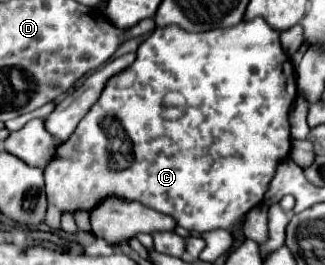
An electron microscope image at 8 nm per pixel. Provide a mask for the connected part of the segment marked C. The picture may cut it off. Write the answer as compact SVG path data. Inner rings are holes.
M255 17L253 21L241 21L233 27L221 27L221 29L211 29L211 31L203 31L203 33L189 33L185 29L181 29L179 25L165 25L165 27L157 27L137 49L137 59L135 63L117 73L117 77L109 79L109 83L105 85L97 105L93 105L93 109L81 119L81 123L77 125L73 137L59 145L57 157L47 165L45 169L45 191L47 191L47 199L51 203L55 203L61 211L75 211L75 209L87 209L91 211L103 197L107 195L121 195L125 199L135 199L141 201L147 207L157 209L159 213L167 213L171 215L177 225L185 227L187 231L213 231L213 229L233 229L233 225L237 223L237 217L245 217L245 213L249 209L253 209L255 205L261 203L261 197L269 185L269 177L273 177L273 165L277 165L277 161L281 161L281 157L287 157L289 149L291 149L291 141L289 141L289 111L293 101L297 99L297 81L295 81L295 67L291 63L291 59L285 55L285 51L281 49L279 43L279 33L267 25L267 21L263 17ZM169 91L179 91L185 99L187 99L187 113L181 119L175 121L167 121L161 115L161 99L165 93ZM109 123L119 129L123 133L121 139L109 137Z

